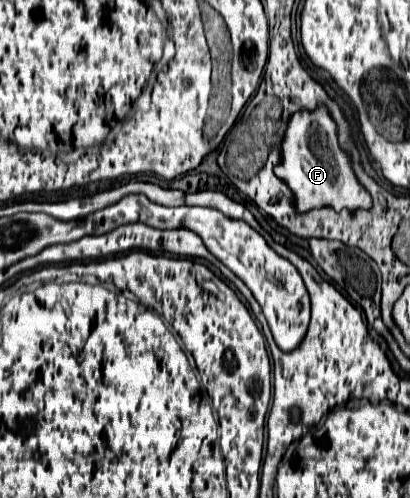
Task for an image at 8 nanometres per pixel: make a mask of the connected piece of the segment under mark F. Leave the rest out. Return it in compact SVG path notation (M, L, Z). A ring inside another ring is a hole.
M318 107L318 111L312 113L294 113L286 129L282 149L282 163L276 167L276 175L280 179L286 179L286 183L294 191L298 211L310 211L322 205L332 205L336 211L344 207L370 209L372 199L354 177L344 151L338 149L336 123L328 115L326 107Z

